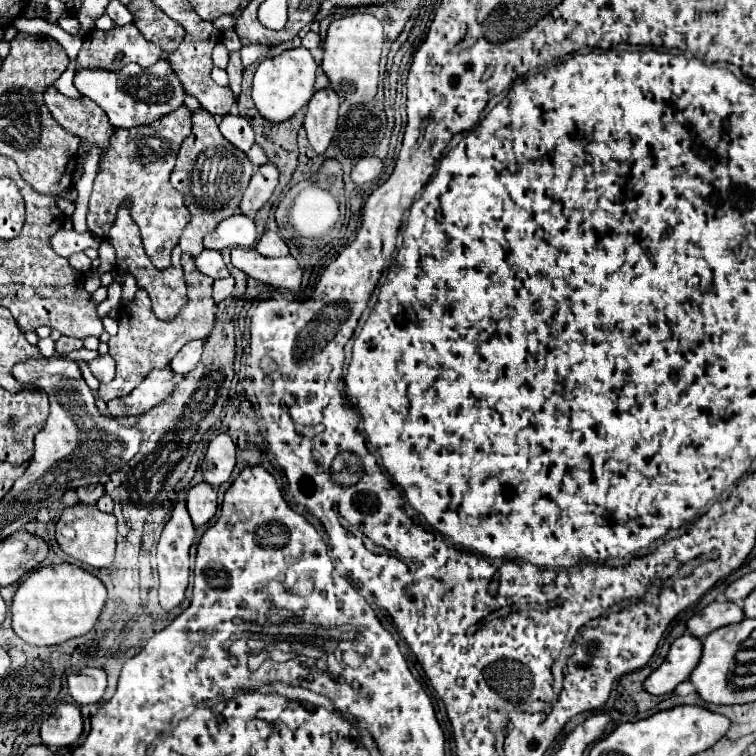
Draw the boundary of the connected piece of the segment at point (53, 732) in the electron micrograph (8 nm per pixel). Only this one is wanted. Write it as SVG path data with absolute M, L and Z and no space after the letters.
M60 705L40 727L42 743L48 747L70 747L82 735L82 715L78 705Z

